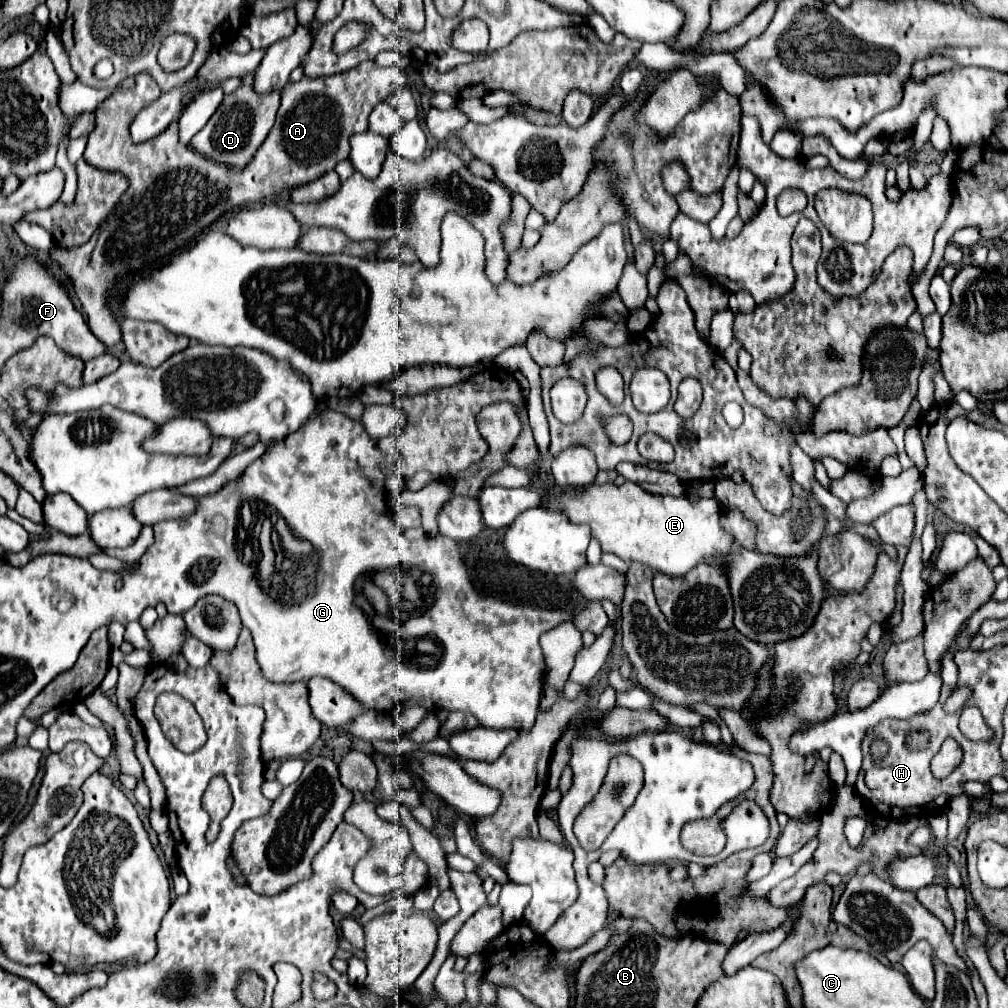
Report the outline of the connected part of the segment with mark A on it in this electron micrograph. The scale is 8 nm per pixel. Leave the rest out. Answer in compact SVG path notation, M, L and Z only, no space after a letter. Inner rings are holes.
M369 60L347 74L321 80L303 76L299 82L287 84L281 94L277 120L265 138L265 144L261 144L253 160L237 172L231 172L221 164L215 166L215 162L205 160L191 148L179 144L177 124L171 124L153 140L133 144L128 123L163 92L149 74L135 76L133 90L116 90L115 96L97 108L97 126L89 136L83 160L97 168L127 176L129 188L121 198L121 210L117 204L105 220L105 226L101 224L91 242L81 248L51 250L51 258L63 266L75 284L91 332L103 340L107 348L121 340L119 324L115 324L115 316L107 306L107 292L117 276L165 264L169 256L185 248L191 238L203 232L221 214L239 204L273 198L287 188L307 184L333 170L337 162L349 158L349 136L355 134L355 126L361 126L363 132L375 104L387 100L395 90L401 90L405 86L405 76L405 70L399 66L383 68Z

